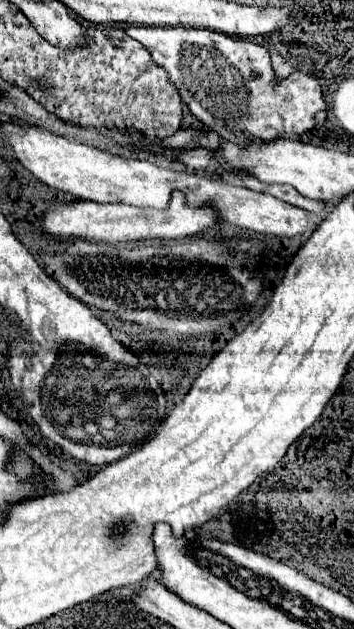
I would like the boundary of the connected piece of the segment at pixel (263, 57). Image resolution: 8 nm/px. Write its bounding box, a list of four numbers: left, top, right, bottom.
[126,25,326,143]

